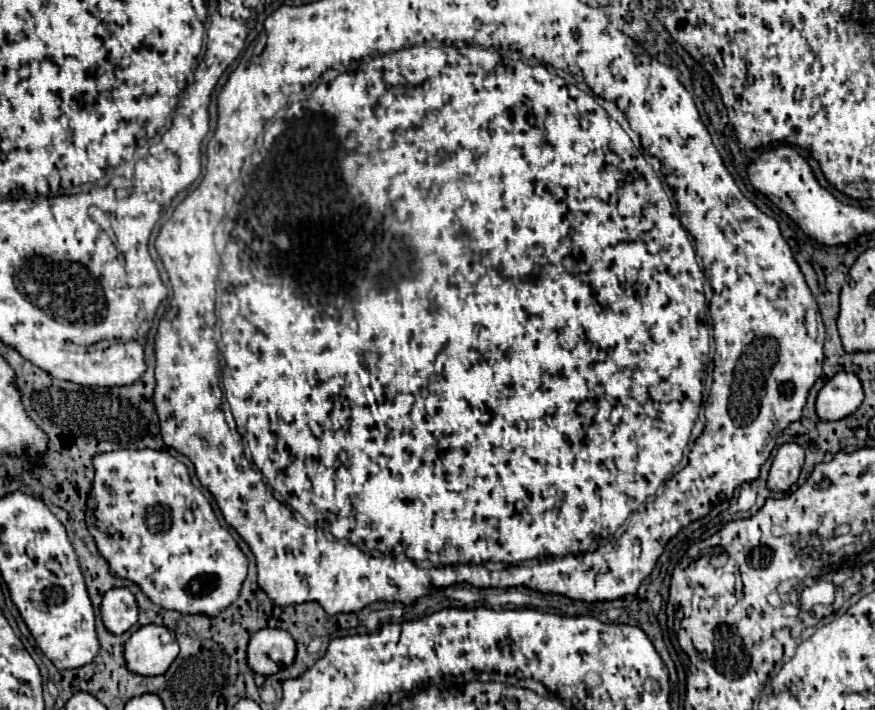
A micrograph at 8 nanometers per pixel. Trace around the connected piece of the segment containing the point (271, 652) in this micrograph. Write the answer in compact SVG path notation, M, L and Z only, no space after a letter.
M263 628L261 632L253 634L249 642L247 660L253 672L271 676L277 674L279 668L291 666L297 656L297 642L293 636L281 628Z

